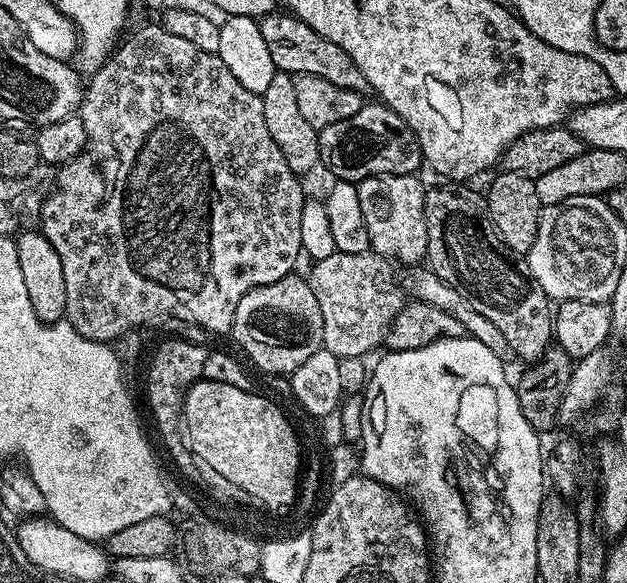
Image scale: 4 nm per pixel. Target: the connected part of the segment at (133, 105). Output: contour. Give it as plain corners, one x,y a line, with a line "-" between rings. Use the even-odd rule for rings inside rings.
157,22
128,35
85,84
80,118
86,130
86,145
76,158
61,164
58,184
42,207
40,230
52,249
56,249
60,265
64,268
64,290
68,293
65,322
73,325
76,333
97,343
108,344
113,344
126,332
142,329
140,327
145,323
161,315
171,315
174,319
190,318
214,335
229,336
234,330
236,305
240,305
240,297
260,285
280,281
297,268
294,266
298,263
298,255
303,254
300,217
308,198
307,192
302,192
303,180
288,167
280,146
268,133
261,94
244,89
218,54
196,49
196,45
184,41
184,37
176,37
176,33
168,33
168,29

